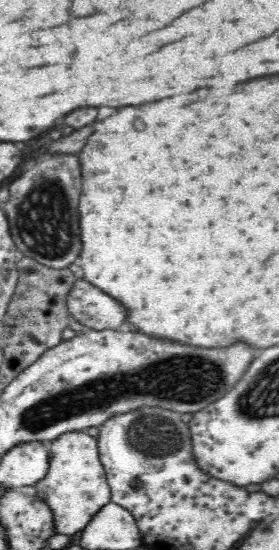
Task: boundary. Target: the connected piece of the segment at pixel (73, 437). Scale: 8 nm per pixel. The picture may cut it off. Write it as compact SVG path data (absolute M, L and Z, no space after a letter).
M81 430L64 433L45 444L49 452L49 469L47 475L35 483L35 496L51 509L55 534L80 533L93 515L111 502L110 485L99 459L97 440Z

